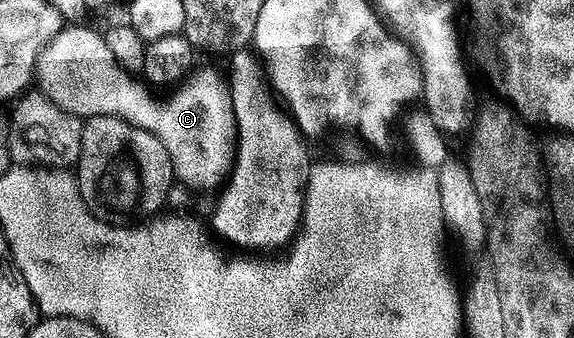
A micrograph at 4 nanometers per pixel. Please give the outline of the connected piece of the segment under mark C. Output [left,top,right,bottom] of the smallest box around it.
[34,26,236,192]

